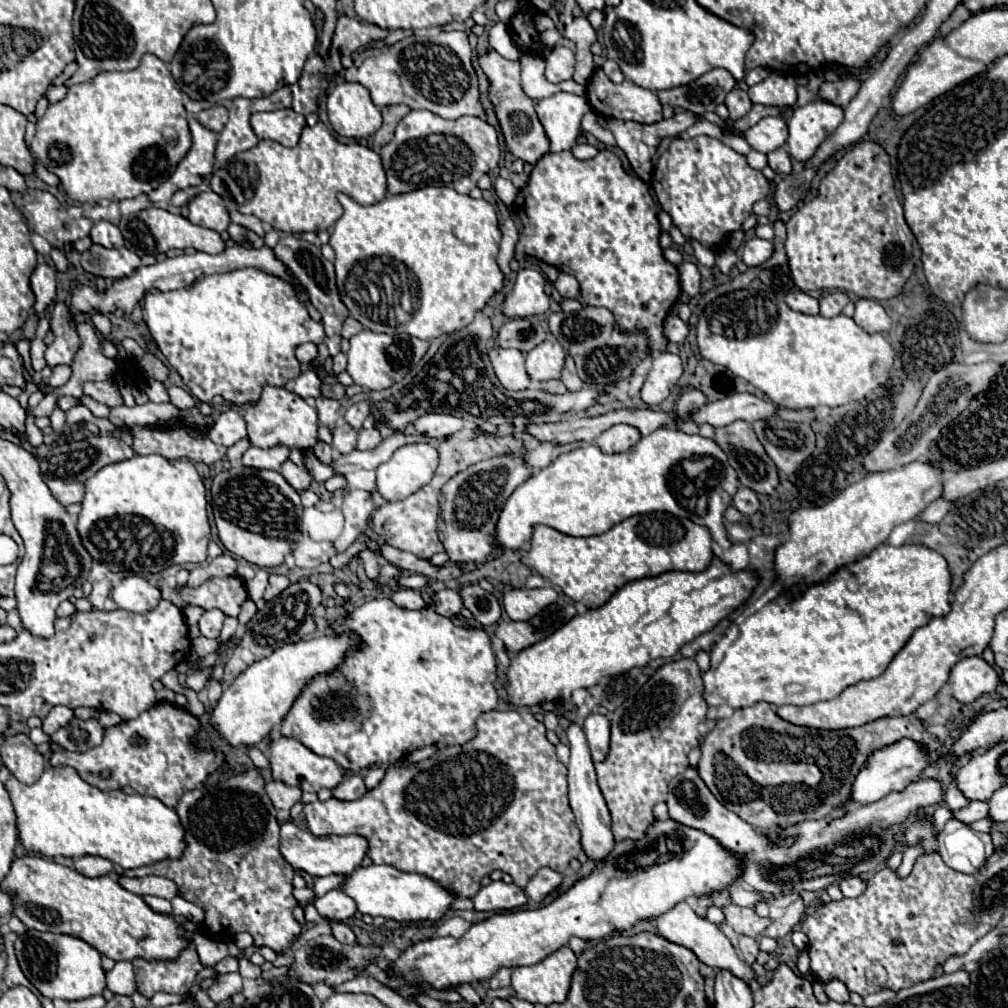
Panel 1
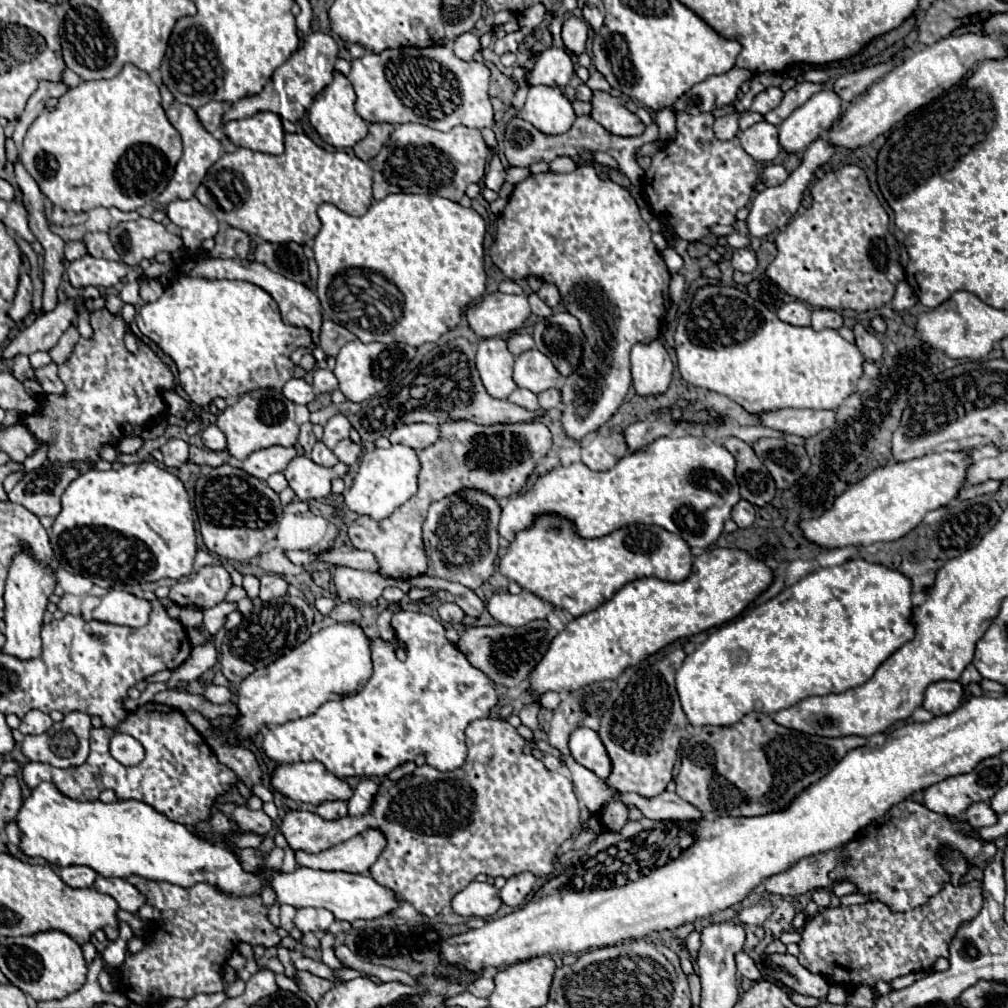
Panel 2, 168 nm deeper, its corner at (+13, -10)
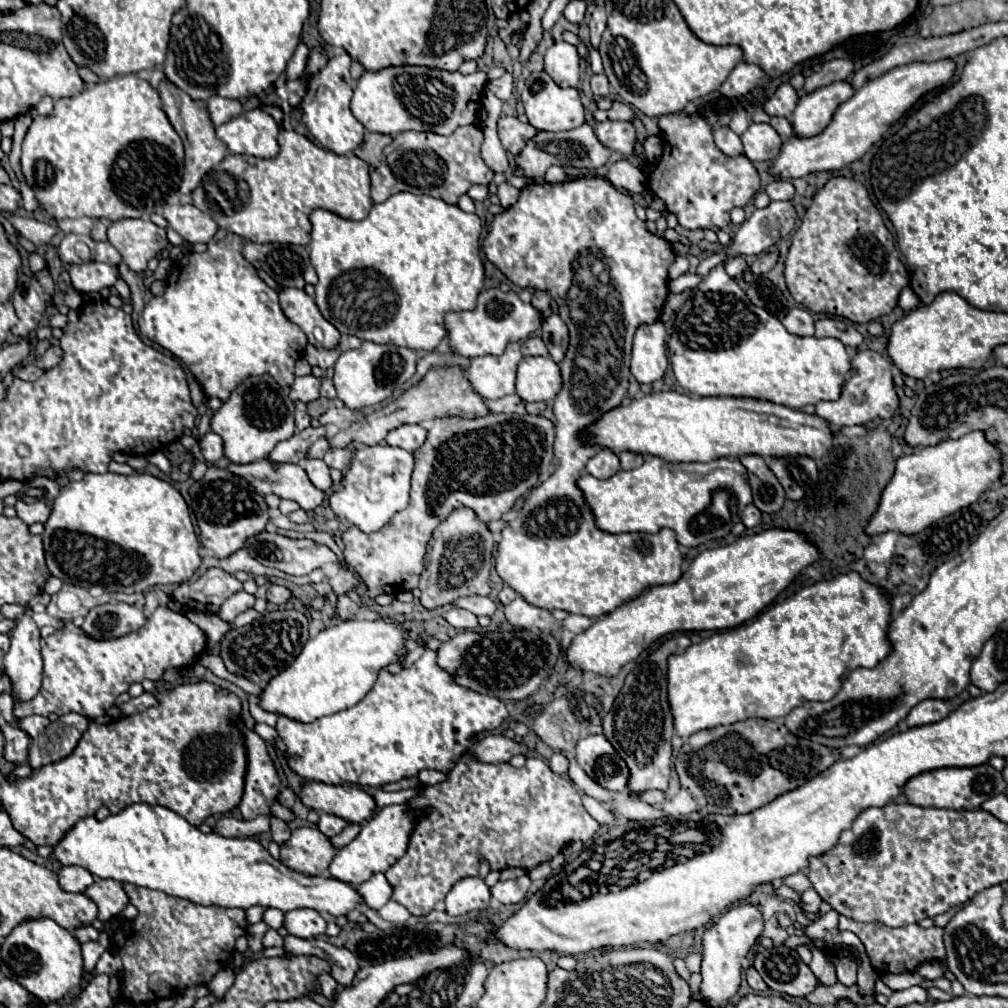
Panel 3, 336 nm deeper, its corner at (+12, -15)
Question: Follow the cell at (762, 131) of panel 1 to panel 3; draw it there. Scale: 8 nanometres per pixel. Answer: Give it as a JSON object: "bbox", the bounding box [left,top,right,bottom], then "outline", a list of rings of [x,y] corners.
{"bbox":[741,124,783,162],"outline":[[[751,124],[741,136],[741,142],[745,148],[745,156],[751,162],[773,160],[775,152],[779,152],[779,144],[783,144],[771,124]]]}

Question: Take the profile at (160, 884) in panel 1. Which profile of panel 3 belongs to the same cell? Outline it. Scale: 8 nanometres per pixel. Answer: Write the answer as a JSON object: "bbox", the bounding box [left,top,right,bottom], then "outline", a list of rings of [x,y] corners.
{"bbox":[83,878,129,922],"outline":[[[95,878],[95,882],[83,894],[97,904],[97,910],[99,910],[97,918],[101,922],[107,922],[113,916],[119,916],[121,910],[129,904],[127,894],[123,892],[123,886],[109,878],[107,880]]]}

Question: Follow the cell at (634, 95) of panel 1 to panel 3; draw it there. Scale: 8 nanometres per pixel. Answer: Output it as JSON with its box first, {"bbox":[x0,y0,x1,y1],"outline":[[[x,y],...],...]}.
{"bbox":[597,122,637,156],"outline":[[[599,122],[597,138],[609,150],[619,152],[621,156],[631,156],[637,142],[637,132],[631,122]]]}

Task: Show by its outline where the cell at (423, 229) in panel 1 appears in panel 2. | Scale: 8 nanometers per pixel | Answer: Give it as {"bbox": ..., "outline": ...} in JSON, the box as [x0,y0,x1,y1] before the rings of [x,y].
{"bbox":[314,193,486,347],"outline":[[[396,193],[396,195],[388,195],[382,201],[372,203],[372,207],[368,209],[366,215],[362,217],[352,217],[346,215],[344,211],[340,211],[338,207],[324,203],[318,209],[318,217],[322,221],[322,229],[314,239],[314,259],[318,263],[318,281],[316,281],[316,295],[320,299],[320,305],[324,309],[324,317],[332,319],[334,323],[346,327],[348,331],[352,331],[362,343],[370,343],[370,341],[380,341],[380,343],[408,343],[412,347],[420,347],[422,343],[428,341],[438,341],[446,331],[446,329],[454,329],[460,319],[464,309],[476,301],[476,297],[484,295],[486,289],[486,273],[484,273],[484,219],[474,211],[474,209],[466,209],[460,203],[454,203],[450,199],[438,197],[438,195],[408,195],[408,193]]]}

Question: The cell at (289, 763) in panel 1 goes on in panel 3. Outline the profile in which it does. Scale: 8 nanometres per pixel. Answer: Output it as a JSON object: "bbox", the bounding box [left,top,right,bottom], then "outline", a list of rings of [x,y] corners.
{"bbox":[301,782,377,824],"outline":[[[309,782],[301,790],[301,800],[317,812],[327,812],[355,824],[367,822],[377,810],[373,796],[351,784],[333,786],[323,782]]]}

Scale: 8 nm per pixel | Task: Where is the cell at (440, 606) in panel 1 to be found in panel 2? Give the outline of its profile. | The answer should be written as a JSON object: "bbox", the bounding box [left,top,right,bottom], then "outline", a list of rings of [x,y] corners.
{"bbox":[438,603,464,625],"outline":[[[442,603],[438,607],[438,615],[442,621],[452,623],[452,625],[458,625],[464,619],[464,611],[456,603]]]}

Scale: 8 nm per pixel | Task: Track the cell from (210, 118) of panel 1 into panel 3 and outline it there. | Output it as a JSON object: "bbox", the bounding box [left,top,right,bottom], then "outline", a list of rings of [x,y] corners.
{"bbox":[207,96,243,126],"outline":[[[211,96],[207,100],[207,108],[209,108],[211,120],[215,126],[221,126],[227,120],[231,120],[243,112],[243,104],[239,100],[231,100],[231,98],[223,98],[223,96]]]}

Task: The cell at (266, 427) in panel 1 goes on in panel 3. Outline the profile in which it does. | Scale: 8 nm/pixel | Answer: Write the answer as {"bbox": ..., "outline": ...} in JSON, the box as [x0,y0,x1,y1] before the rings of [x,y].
{"bbox":[211,376,295,464],"outline":[[[249,376],[245,378],[229,396],[227,402],[213,414],[211,430],[219,434],[225,442],[225,456],[235,464],[249,464],[267,458],[277,442],[287,440],[295,434],[293,422],[295,404],[287,392],[269,376]]]}

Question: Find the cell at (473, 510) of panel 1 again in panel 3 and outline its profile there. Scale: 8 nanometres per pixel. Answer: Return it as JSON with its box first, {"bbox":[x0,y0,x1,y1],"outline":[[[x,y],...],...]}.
{"bbox":[419,510,495,608],"outline":[[[455,510],[435,532],[427,546],[425,570],[421,572],[419,590],[421,604],[425,608],[439,608],[455,604],[461,596],[487,596],[489,588],[489,570],[491,570],[491,552],[495,540],[489,528],[475,518],[475,512]]]}

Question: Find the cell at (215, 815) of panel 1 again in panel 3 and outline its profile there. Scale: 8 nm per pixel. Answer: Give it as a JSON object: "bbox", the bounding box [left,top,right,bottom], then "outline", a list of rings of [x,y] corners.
{"bbox":[111,882,247,1004],"outline":[[[129,882],[123,884],[123,890],[129,896],[129,902],[137,908],[137,916],[119,934],[117,932],[113,934],[111,948],[123,960],[123,1000],[127,1004],[149,1004],[149,1002],[169,998],[169,994],[173,996],[181,994],[189,986],[207,984],[217,974],[217,970],[227,968],[231,964],[231,956],[235,952],[235,940],[243,936],[247,930],[245,910],[197,906],[189,900],[173,898],[173,896],[167,896],[165,892],[141,888]]]}

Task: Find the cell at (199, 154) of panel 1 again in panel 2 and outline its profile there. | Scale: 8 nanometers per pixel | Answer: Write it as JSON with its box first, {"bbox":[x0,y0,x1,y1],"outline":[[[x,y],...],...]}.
{"bbox":[156,101,224,205],"outline":[[[174,101],[172,107],[166,111],[166,115],[168,115],[168,119],[170,119],[170,123],[174,125],[174,129],[182,135],[184,155],[180,157],[180,161],[178,161],[178,165],[176,165],[176,173],[174,173],[174,177],[170,179],[168,187],[156,197],[156,203],[160,203],[160,205],[166,205],[166,203],[176,201],[176,199],[192,199],[192,197],[194,197],[194,191],[196,191],[198,185],[202,183],[206,171],[218,161],[218,157],[220,157],[222,151],[224,151],[222,145],[220,145],[220,141],[214,139],[214,137],[198,123],[198,117],[196,117],[196,113],[194,113],[192,107],[186,107],[186,105],[182,105],[182,103]]]}

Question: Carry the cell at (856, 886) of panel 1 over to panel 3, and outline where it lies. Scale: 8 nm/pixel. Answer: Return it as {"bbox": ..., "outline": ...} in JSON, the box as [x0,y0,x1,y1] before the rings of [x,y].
{"bbox":[799,888,821,914],"outline":[[[813,888],[805,890],[805,892],[801,894],[801,902],[799,902],[799,906],[801,906],[801,910],[803,910],[805,914],[817,914],[817,912],[819,912],[819,906],[821,906],[819,894],[817,894]]]}

